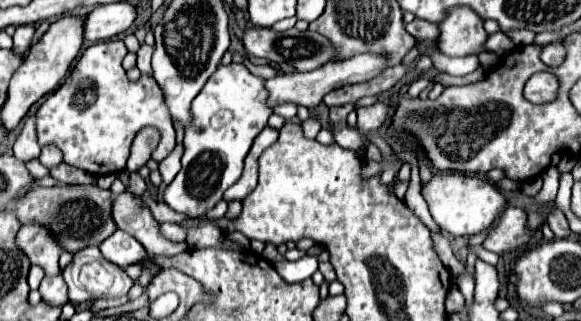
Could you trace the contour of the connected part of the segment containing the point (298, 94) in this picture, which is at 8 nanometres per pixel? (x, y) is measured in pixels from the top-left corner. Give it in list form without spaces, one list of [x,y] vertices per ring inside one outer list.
[[[358,54],[354,58],[348,58],[346,62],[328,62],[312,72],[292,72],[292,74],[278,74],[270,80],[266,80],[266,88],[270,92],[270,106],[276,106],[278,102],[294,102],[306,108],[314,108],[322,102],[322,98],[346,84],[358,84],[368,82],[376,78],[386,68],[386,58],[378,54]]]

